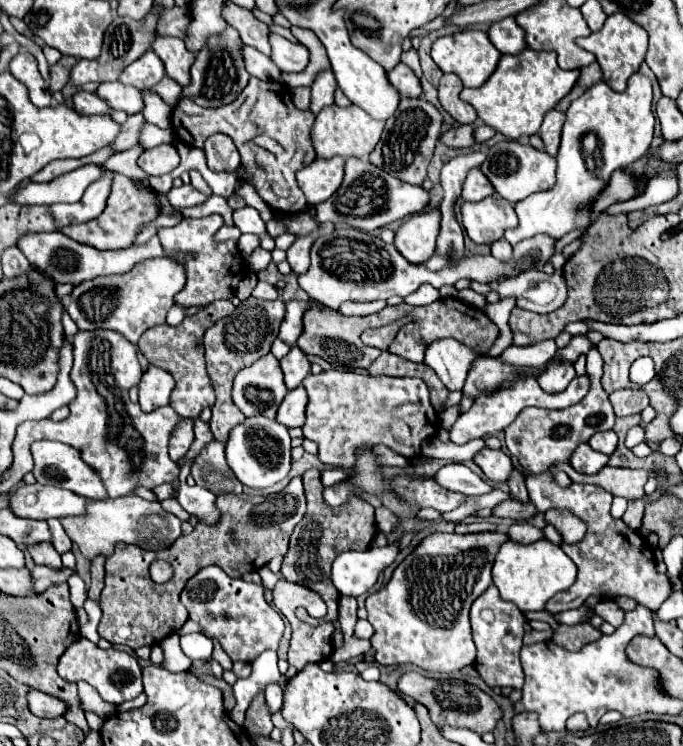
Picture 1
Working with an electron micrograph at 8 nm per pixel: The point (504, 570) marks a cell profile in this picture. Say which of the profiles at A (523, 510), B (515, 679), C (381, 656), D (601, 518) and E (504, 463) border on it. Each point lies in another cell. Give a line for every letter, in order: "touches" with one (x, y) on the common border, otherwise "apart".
A: apart
B: touches (506, 600)
C: touches (494, 559)
D: touches (574, 579)
E: apart

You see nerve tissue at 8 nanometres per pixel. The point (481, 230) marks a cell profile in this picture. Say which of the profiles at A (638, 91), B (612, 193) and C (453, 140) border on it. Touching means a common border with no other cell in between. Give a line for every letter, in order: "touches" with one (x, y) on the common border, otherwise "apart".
A: touches (517, 221)
B: apart
C: apart

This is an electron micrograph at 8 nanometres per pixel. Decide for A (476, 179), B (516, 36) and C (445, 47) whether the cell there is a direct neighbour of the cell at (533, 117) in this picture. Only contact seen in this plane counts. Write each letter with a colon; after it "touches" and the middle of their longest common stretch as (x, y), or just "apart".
A: apart
B: touches (514, 54)
C: touches (487, 78)

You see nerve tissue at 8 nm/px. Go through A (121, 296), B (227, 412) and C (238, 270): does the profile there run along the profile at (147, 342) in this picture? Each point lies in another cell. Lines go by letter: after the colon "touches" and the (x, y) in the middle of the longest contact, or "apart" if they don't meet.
A: touches (149, 328)
B: touches (205, 358)
C: touches (216, 300)

